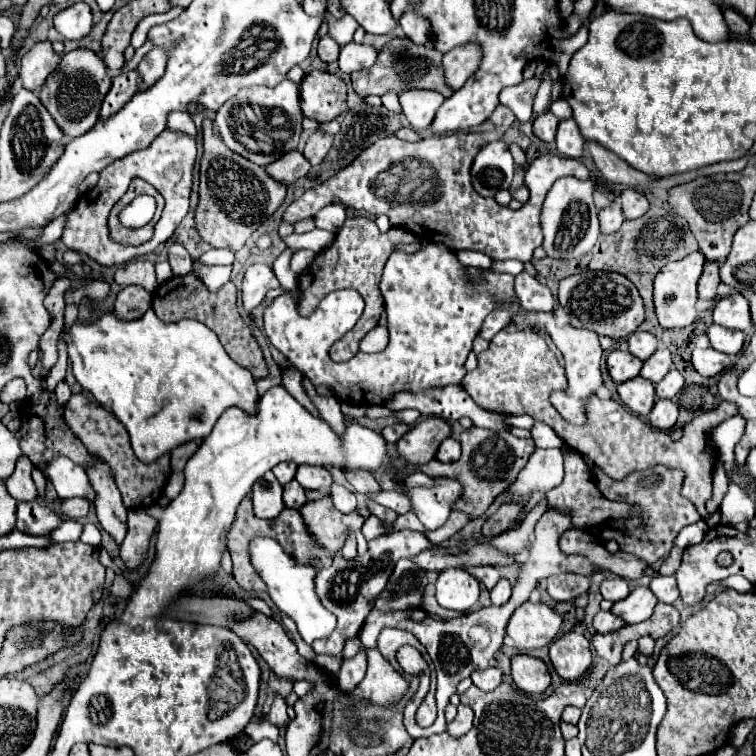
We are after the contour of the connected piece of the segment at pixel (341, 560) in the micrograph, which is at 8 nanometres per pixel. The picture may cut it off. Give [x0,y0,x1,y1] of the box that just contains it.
[312,530,430,656]

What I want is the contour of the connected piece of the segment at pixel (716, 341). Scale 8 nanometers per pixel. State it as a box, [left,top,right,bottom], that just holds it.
[708,324,744,354]

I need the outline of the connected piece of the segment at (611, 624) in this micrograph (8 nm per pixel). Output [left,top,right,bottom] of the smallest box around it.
[594,610,626,634]

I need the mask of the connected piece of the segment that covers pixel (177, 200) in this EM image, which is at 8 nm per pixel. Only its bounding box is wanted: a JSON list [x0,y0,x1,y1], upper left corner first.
[62,128,196,266]

